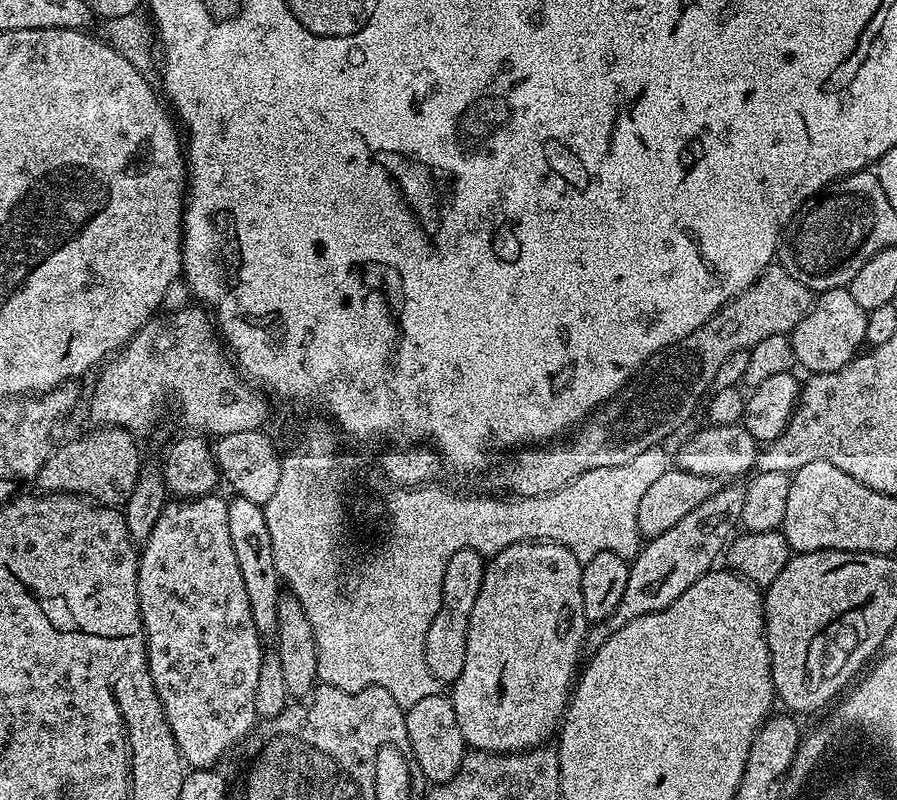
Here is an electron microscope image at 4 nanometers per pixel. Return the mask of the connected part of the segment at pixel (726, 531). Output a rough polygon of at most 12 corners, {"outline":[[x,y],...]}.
{"outline":[[743,487],[651,537],[631,561],[618,629],[670,606],[727,549]]}

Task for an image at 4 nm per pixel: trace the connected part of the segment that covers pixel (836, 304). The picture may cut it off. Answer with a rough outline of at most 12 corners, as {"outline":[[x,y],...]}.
{"outline":[[848,288],[819,293],[790,333],[797,365],[836,372],[865,343]]}

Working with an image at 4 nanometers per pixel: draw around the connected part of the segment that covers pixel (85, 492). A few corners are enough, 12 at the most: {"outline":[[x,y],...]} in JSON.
{"outline":[[122,427],[68,440],[40,468],[48,494],[128,503],[137,437]]}

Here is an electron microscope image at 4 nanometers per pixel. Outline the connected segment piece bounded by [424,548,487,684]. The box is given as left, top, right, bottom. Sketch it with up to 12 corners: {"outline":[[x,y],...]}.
{"outline":[[469,548],[446,564],[426,632],[427,666],[442,684],[466,664],[466,638],[486,568]]}

